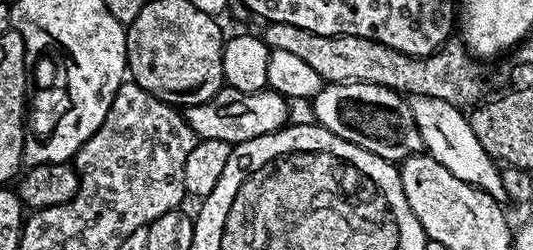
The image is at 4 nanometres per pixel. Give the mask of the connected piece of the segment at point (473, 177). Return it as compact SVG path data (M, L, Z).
M411 97L410 102L413 119L417 123L417 131L421 131L426 156L441 163L441 167L445 167L449 175L457 175L457 179L485 191L500 203L506 202L508 196L503 186L500 166L488 155L485 147L481 147L477 135L473 135L468 114L460 106L445 103L445 99Z

